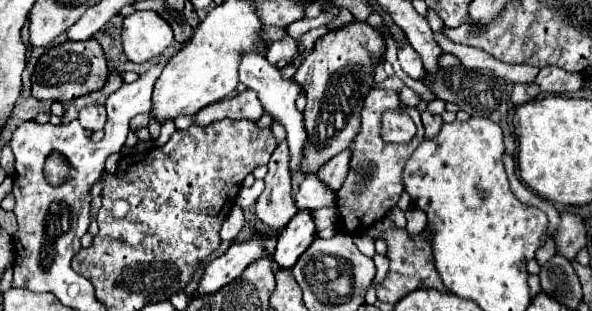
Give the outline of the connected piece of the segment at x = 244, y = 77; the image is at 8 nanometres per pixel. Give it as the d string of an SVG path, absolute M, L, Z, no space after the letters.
M244 54L242 62L240 62L240 82L246 84L246 88L252 88L258 92L258 98L264 106L264 110L268 110L272 114L274 120L282 122L286 132L288 132L288 146L290 146L290 170L298 170L300 168L300 162L302 162L302 150L304 150L304 144L308 140L306 132L304 132L304 122L302 122L302 112L296 110L294 106L294 100L298 98L300 94L300 86L294 82L294 80L282 80L280 72L276 66L270 66L266 58L261 54Z

